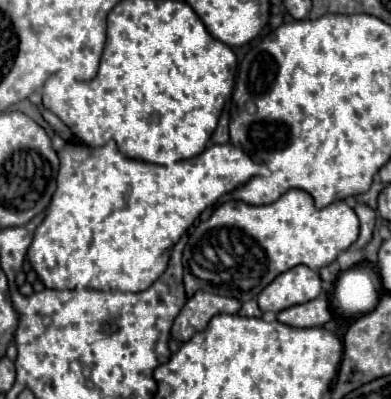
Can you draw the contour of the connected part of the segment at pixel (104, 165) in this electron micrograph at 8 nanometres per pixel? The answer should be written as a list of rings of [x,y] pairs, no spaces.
[[[78,141],[66,143],[58,151],[58,159],[60,171],[56,177],[56,191],[46,207],[46,217],[34,231],[32,245],[26,253],[44,287],[58,291],[148,289],[164,273],[174,243],[196,221],[196,217],[208,205],[216,203],[260,173],[260,165],[232,143],[212,145],[196,159],[178,161],[168,167],[126,159],[116,151],[114,143],[106,143],[102,147],[90,147]]]

